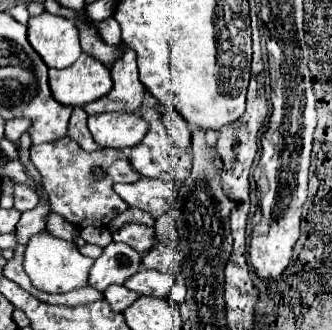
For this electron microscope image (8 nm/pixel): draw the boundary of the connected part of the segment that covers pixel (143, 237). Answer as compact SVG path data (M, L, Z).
M124 224L120 230L114 232L114 242L124 242L140 254L148 252L154 246L154 240L156 240L154 228L142 224Z

